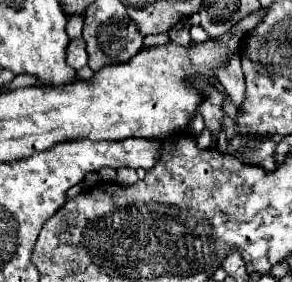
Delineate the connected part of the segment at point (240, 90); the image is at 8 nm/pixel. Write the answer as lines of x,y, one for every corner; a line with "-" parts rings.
235,53
227,65
215,69
215,77
219,79
219,83
227,89
231,101
239,107
243,97
245,97
245,83
243,83
243,71
241,71
241,61
239,55

